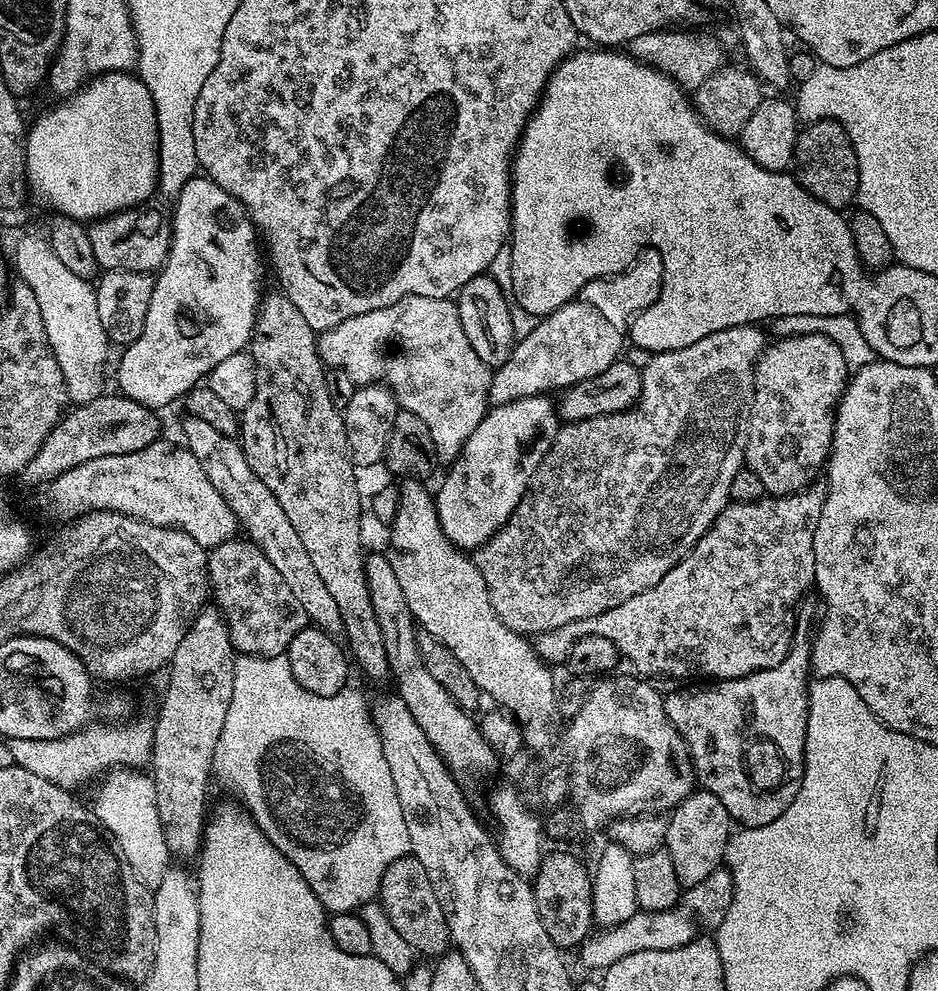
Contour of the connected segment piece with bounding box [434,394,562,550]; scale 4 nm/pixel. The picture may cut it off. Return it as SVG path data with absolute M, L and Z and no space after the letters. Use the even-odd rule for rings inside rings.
M548 394L518 398L485 411L460 455L447 465L448 477L434 492L436 518L449 543L461 550L481 548L508 521L561 424L557 405Z

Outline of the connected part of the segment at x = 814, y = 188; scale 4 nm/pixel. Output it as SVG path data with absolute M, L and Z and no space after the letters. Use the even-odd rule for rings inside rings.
M814 120L805 123L797 134L794 159L797 182L814 198L825 200L831 208L847 209L858 190L858 158L846 130L837 120Z

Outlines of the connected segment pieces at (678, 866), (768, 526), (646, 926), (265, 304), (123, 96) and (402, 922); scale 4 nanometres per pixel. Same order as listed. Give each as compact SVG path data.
M693 790L677 808L667 817L668 829L664 839L671 860L674 862L674 874L678 874L681 889L702 882L716 868L724 864L724 851L728 845L732 815L714 798L714 794L703 790Z
M816 482L805 488L803 492L792 492L788 496L765 494L759 500L751 500L745 504L729 503L728 507L723 508L718 518L708 528L706 534L694 545L691 552L683 556L655 586L642 590L642 594L634 594L634 598L630 598L626 602L622 602L618 606L606 610L602 614L591 616L590 618L582 618L578 622L566 622L566 626L558 626L549 632L539 633L534 640L536 653L549 666L557 666L556 664L563 665L568 659L574 642L578 642L578 638L586 638L587 636L610 638L610 642L614 642L614 646L620 652L621 657L625 661L629 660L637 668L635 671L641 677L669 676L672 680L680 680L676 682L691 681L688 680L691 676L708 676L704 678L712 682L718 680L737 680L743 676L749 676L755 672L761 672L767 668L778 666L778 662L782 662L782 658L786 658L786 654L792 645L792 633L797 627L795 608L796 603L800 600L800 592L806 591L808 587L811 589L814 584L814 530L818 526L818 518L822 514L825 491L825 485Z
M680 906L667 908L661 912L638 910L630 918L626 918L626 922L593 931L588 939L578 945L580 960L588 968L603 970L614 966L614 962L626 958L626 954L638 954L638 950L678 950L678 946L686 946L698 936L698 924L693 913L683 910L688 911Z
M275 291L276 292L270 293L269 296L267 293L267 295L261 299L260 309L256 311L256 325L252 331L252 339L250 341L250 355L256 367L256 389L254 390L254 398L250 398L250 406L246 406L240 416L240 434L238 441L240 447L244 449L245 458L250 464L250 469L258 474L258 478L266 484L270 493L274 494L277 498L279 505L282 506L283 513L290 518L290 523L294 526L295 533L301 538L310 561L312 561L316 572L318 572L323 584L326 585L326 588L328 588L329 593L333 597L340 611L340 615L342 615L344 626L343 635L345 640L348 640L346 646L355 667L357 664L361 672L372 683L385 683L387 685L391 679L389 674L389 662L386 659L386 648L383 645L382 632L378 627L378 620L374 615L373 606L370 604L369 588L366 586L364 549L362 550L360 546L360 492L356 489L357 469L354 467L352 459L348 456L344 417L341 409L336 408L334 402L330 402L330 390L326 390L326 365L320 361L320 356L317 354L316 350L318 334L306 323L306 318L302 318L302 313L298 311L298 306L294 306L294 302L290 302L290 298L284 295L283 291Z
M131 71L104 72L101 76L93 76L77 92L71 93L67 98L61 99L49 112L44 112L36 120L36 125L27 129L24 137L24 173L28 176L28 187L31 195L36 196L44 204L52 207L53 213L69 216L81 222L95 222L105 216L113 216L116 212L125 212L128 209L143 205L157 191L156 179L158 170L158 130L156 129L156 111L154 102L150 98L150 90L141 82L139 75Z
M409 854L386 866L386 874L382 874L378 901L386 916L390 918L391 925L402 934L403 940L409 942L416 954L439 958L449 951L450 937L442 906L438 906L438 894L434 894L430 877L416 856Z

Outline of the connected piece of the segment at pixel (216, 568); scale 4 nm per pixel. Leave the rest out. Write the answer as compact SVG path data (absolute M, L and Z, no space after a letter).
M233 538L220 543L208 552L208 588L215 607L220 609L224 625L228 628L233 649L242 656L283 656L287 653L290 642L303 628L309 627L310 621L305 610L298 606L293 592L286 586L286 581L278 574L274 566L267 561L266 555L256 544Z

